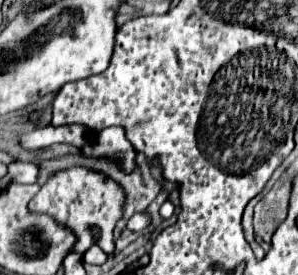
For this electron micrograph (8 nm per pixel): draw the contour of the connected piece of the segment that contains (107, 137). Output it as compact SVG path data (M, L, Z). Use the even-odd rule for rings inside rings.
M107 127L99 133L93 133L81 149L93 157L119 157L127 173L131 173L135 167L135 149L125 139L123 127Z

